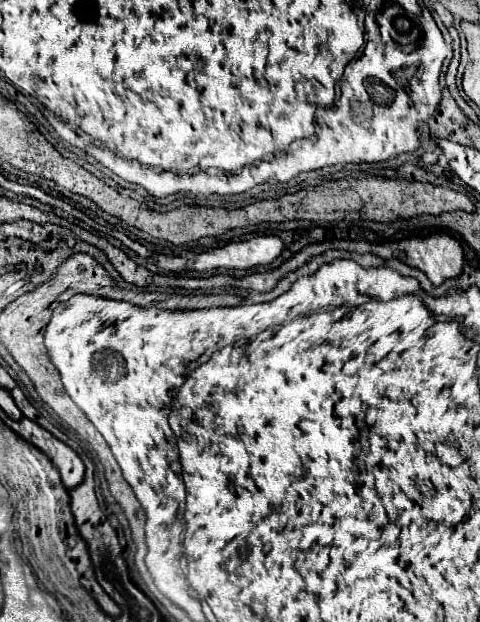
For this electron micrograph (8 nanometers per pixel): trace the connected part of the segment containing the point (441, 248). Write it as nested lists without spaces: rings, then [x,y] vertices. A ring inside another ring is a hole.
[[[446,232],[432,234],[428,238],[408,238],[408,240],[400,240],[400,242],[374,244],[374,254],[380,258],[400,258],[408,266],[422,270],[434,286],[440,286],[446,278],[458,276],[462,272],[462,264],[464,264],[464,254],[462,254],[460,242]]]

